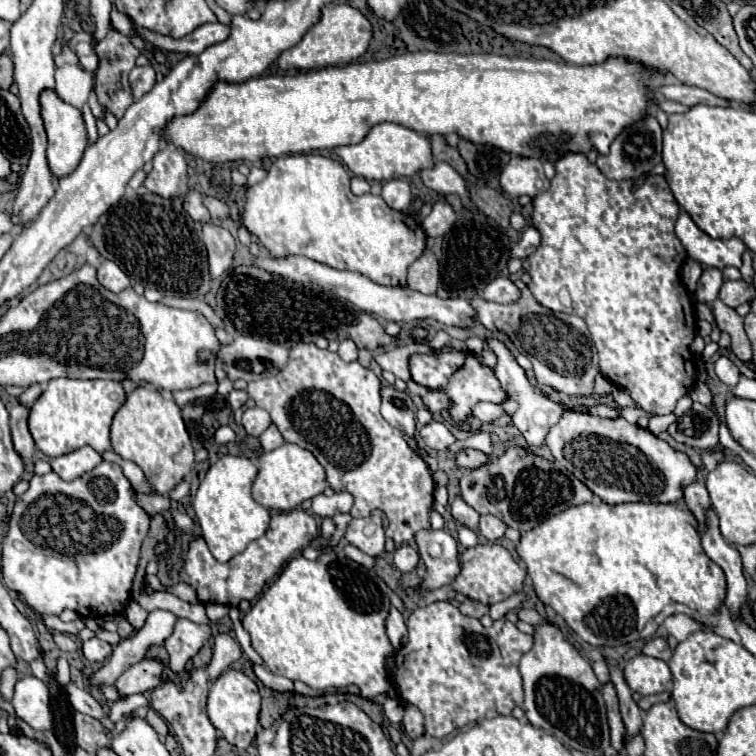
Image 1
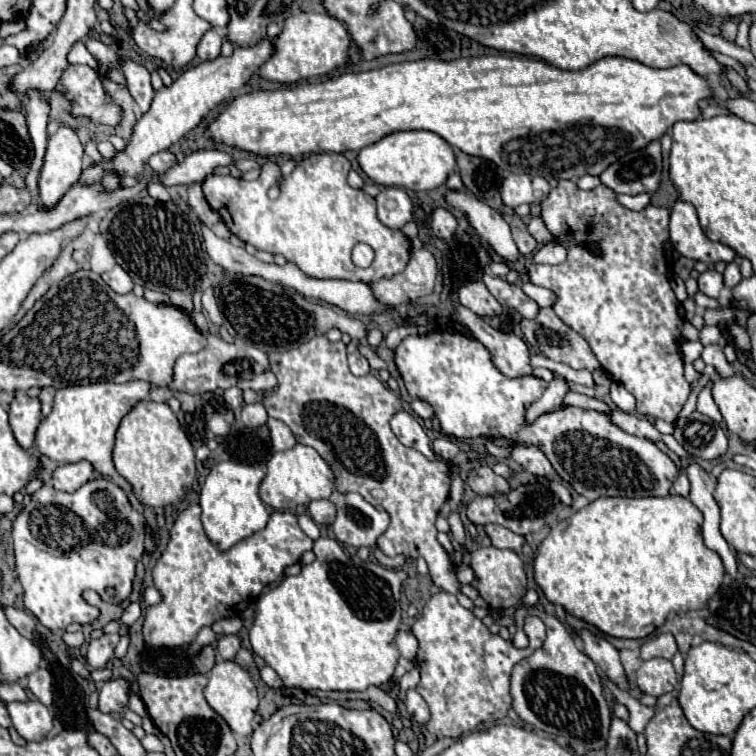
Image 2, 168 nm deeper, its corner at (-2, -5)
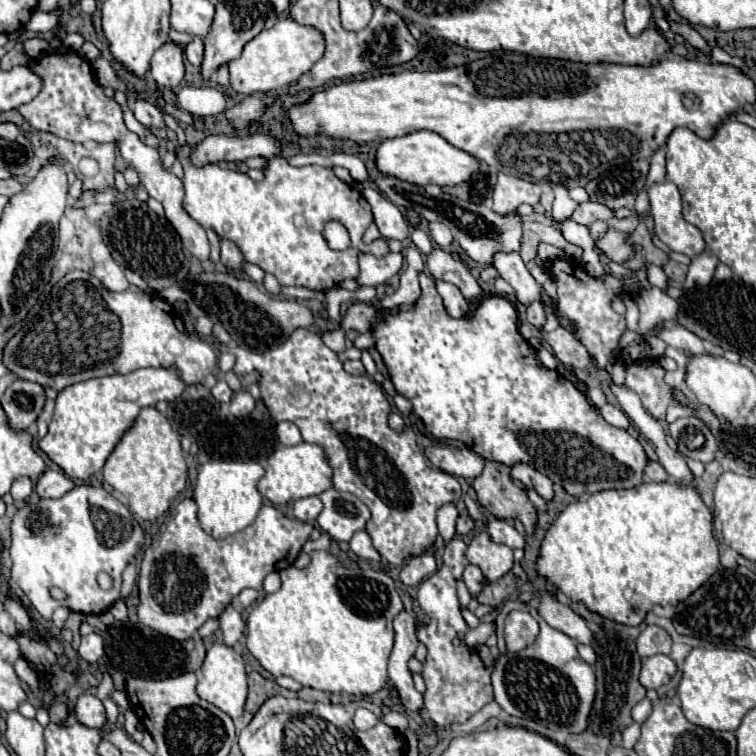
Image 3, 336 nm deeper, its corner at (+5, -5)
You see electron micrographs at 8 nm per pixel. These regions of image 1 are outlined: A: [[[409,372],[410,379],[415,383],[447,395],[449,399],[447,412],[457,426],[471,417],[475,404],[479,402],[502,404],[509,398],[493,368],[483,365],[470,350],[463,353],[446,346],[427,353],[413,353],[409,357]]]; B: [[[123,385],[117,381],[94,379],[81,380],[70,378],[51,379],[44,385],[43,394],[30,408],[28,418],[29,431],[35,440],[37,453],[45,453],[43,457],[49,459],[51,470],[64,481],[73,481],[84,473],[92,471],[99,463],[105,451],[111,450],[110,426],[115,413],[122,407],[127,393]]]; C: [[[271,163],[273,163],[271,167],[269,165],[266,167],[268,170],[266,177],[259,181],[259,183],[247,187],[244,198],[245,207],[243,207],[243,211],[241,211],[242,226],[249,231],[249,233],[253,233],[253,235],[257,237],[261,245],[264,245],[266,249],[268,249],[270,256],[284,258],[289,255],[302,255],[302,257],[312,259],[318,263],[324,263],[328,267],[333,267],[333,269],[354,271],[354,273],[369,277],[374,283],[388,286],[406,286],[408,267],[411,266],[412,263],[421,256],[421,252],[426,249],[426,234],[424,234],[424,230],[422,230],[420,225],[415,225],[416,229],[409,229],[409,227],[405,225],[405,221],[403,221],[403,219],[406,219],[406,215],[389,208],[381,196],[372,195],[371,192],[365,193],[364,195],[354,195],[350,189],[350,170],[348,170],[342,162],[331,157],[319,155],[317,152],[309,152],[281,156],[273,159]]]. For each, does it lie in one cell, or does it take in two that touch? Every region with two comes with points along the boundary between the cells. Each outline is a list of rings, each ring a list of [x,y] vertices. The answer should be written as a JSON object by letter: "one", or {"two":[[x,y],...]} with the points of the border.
{"A":"one","B":{"two":[[101,454],[85,444],[65,454],[49,459]]},"C":"one"}

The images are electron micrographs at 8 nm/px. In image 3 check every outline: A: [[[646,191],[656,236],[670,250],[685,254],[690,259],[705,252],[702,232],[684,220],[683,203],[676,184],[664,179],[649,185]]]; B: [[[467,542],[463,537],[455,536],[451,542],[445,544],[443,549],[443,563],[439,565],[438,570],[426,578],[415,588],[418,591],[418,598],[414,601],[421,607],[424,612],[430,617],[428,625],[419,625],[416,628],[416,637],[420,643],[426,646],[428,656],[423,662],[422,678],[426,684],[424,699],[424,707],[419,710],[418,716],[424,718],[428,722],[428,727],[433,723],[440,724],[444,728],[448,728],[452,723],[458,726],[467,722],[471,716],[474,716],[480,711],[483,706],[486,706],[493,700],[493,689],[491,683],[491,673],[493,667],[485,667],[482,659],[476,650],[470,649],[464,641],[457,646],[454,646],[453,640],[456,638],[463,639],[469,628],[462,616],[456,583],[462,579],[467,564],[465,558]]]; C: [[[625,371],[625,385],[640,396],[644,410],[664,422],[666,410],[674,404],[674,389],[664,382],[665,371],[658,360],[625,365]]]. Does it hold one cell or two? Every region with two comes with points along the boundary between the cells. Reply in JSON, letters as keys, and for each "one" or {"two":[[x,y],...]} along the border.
{"A":"one","B":"one","C":"one"}

